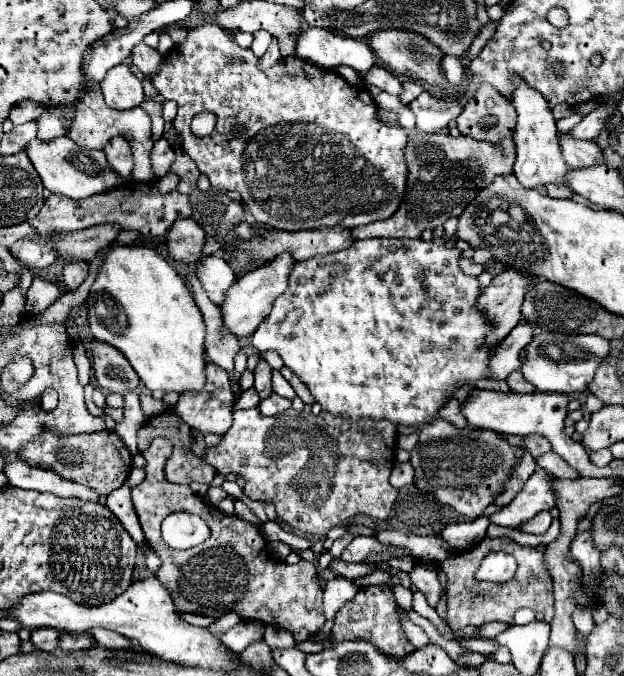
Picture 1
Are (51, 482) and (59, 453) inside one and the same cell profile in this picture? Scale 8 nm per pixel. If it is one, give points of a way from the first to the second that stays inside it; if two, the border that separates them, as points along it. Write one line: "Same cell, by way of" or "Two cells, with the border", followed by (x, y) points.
Two cells, with the border (18, 459), (33, 467), (49, 468), (56, 472), (56, 474), (66, 478), (66, 480), (73, 480), (88, 485), (92, 490), (107, 497)

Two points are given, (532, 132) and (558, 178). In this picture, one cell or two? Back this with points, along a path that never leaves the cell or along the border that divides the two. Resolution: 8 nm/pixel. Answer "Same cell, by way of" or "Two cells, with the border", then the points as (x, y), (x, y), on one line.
Same cell, by way of (538, 160)

